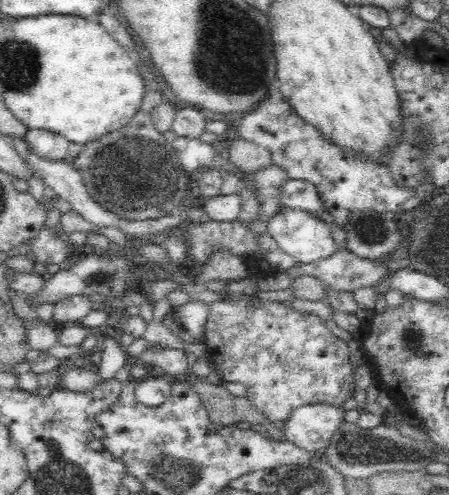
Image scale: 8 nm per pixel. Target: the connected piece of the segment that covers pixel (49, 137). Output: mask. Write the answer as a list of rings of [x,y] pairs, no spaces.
[[[29,129],[24,139],[30,151],[44,159],[64,161],[68,154],[69,142],[62,135],[44,129]]]

